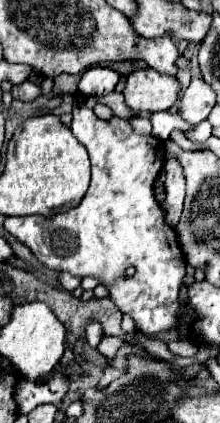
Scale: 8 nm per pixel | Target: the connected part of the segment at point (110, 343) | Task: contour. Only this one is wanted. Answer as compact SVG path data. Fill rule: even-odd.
M103 337L101 343L97 345L97 349L99 349L107 359L113 359L121 345L123 345L123 341L121 341L119 337Z

